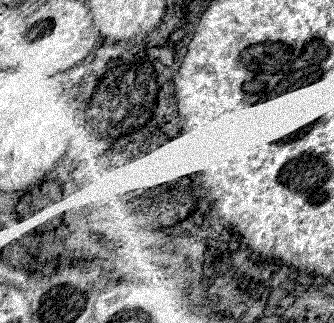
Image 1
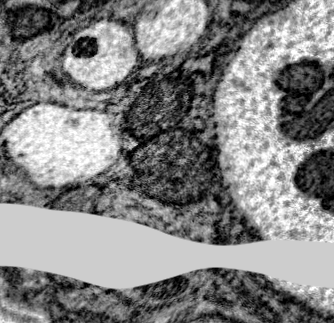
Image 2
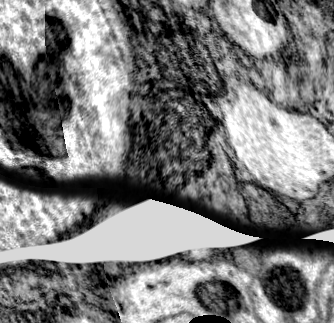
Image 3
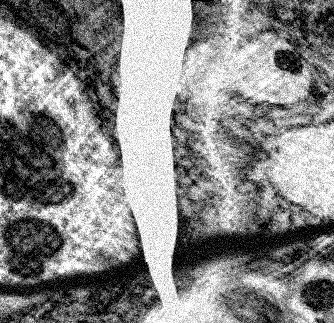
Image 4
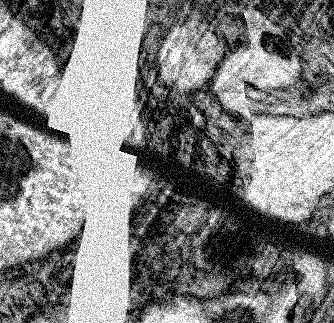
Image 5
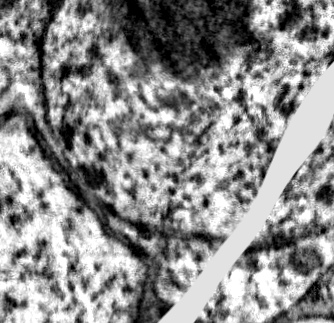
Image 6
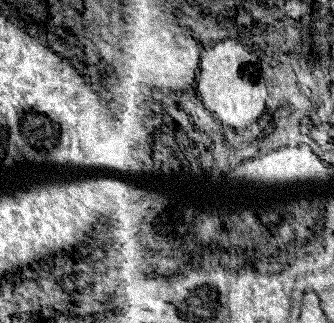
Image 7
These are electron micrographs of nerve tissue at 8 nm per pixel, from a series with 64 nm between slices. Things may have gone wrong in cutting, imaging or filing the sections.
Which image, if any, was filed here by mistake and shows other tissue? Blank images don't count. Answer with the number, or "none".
6

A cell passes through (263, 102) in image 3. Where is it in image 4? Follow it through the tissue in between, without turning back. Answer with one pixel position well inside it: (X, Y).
(332, 168)

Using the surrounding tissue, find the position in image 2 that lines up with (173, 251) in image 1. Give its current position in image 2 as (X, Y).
(185, 231)

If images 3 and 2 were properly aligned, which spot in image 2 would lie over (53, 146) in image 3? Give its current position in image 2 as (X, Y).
(296, 127)

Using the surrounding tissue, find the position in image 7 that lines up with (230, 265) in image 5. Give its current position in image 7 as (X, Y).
(184, 235)

